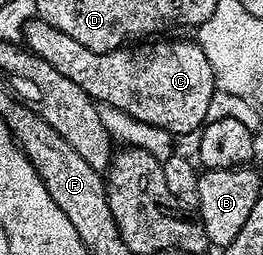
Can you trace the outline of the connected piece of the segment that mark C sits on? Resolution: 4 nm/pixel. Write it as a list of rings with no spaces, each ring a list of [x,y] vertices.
[[[37,17],[26,22],[24,32],[26,50],[48,61],[68,81],[76,81],[99,104],[120,109],[136,117],[136,121],[160,125],[160,129],[173,136],[197,131],[207,122],[209,102],[216,90],[212,65],[208,65],[208,57],[204,57],[204,49],[196,41],[158,42],[162,41],[117,47],[114,51],[93,51]]]

